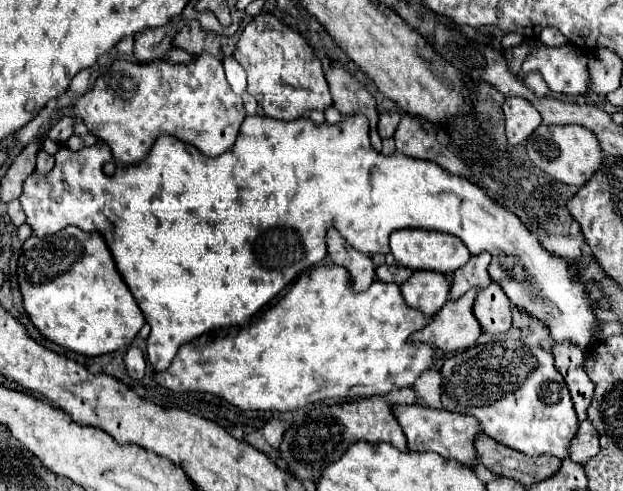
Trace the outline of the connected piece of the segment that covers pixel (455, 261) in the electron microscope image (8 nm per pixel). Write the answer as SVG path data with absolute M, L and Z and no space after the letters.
M417 229L393 231L389 245L391 245L391 253L393 253L395 261L413 271L429 269L429 271L453 275L453 271L457 271L459 267L463 267L469 261L469 249L461 243L461 239L439 233L439 231L417 231Z

